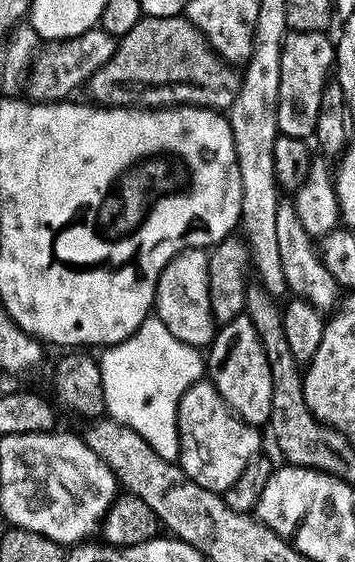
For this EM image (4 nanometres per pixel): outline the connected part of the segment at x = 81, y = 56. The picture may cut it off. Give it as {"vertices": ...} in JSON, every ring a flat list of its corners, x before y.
{"vertices":[[99,27,86,30,78,37,47,42,32,59,26,82,26,93,29,93,27,96,36,103,51,103,71,98,72,92,79,85,81,88,88,82,94,71,98,71,98,67,110,63,117,44,117,38,111,37]]}

